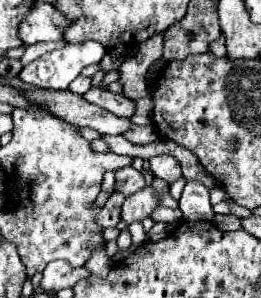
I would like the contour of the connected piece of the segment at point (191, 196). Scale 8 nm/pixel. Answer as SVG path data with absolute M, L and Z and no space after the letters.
M186 183L180 197L180 211L186 221L212 221L214 211L210 205L210 193L202 183Z

